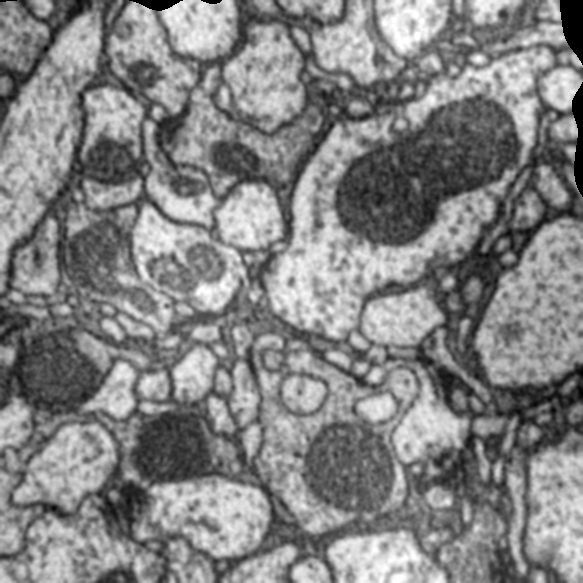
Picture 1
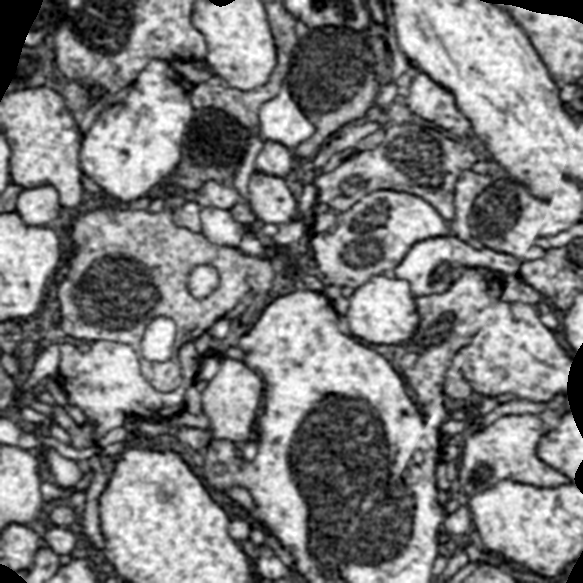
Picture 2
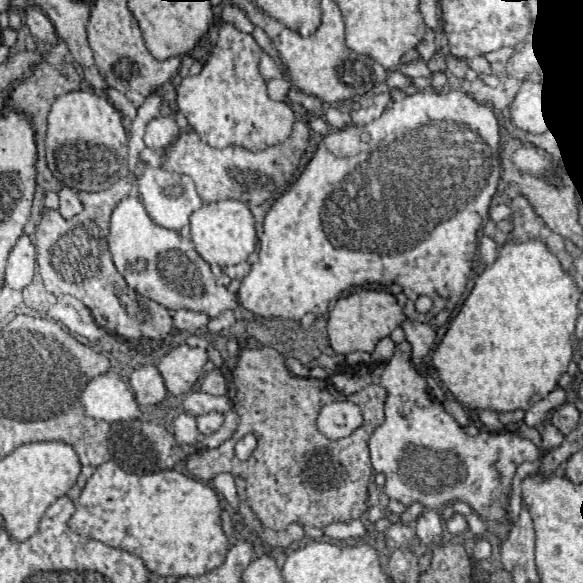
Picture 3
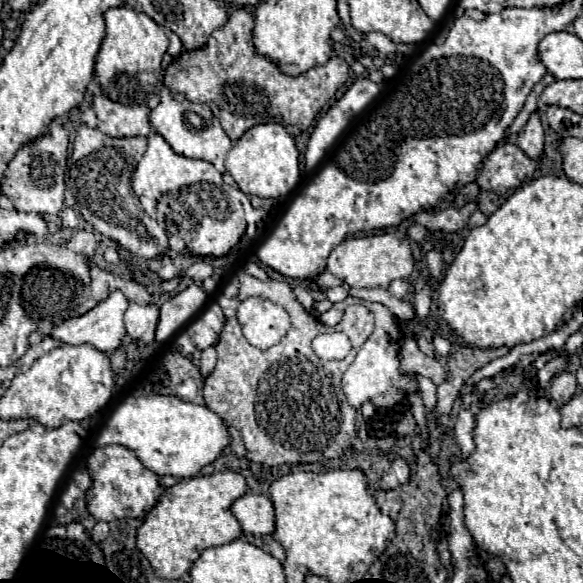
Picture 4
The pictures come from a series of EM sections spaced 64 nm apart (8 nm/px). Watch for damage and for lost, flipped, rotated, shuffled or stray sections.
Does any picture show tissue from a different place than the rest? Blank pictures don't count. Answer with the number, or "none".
none

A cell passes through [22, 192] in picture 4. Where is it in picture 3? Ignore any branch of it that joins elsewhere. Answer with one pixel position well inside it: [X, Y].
[22, 261]

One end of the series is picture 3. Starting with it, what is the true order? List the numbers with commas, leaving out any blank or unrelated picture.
3, 2, 1, 4

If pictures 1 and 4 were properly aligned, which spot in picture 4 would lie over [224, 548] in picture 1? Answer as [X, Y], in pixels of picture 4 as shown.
[163, 466]

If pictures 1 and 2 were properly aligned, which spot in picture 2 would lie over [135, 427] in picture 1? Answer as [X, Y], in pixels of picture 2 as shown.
[246, 117]

